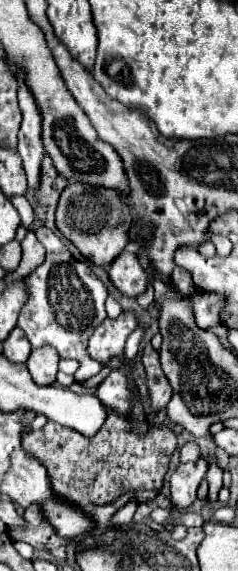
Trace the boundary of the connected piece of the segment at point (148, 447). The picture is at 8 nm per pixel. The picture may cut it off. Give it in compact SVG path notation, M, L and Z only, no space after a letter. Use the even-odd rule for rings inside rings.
M107 410L107 414L109 416L107 416L103 428L93 438L85 438L71 428L63 428L55 422L47 422L45 428L27 434L29 440L25 440L25 444L29 444L29 446L25 446L25 450L33 452L49 470L49 478L51 478L51 486L53 486L55 494L61 498L67 498L69 502L75 502L81 510L91 514L101 526L107 526L111 516L121 506L125 506L125 502L129 498L137 498L139 502L145 502L145 500L151 500L157 496L157 492L163 486L163 476L167 472L171 452L177 446L177 438L167 426L151 424L149 434L145 438L137 438L135 434L131 434L131 426L129 426L129 422L125 422L125 418L121 418L113 410Z

